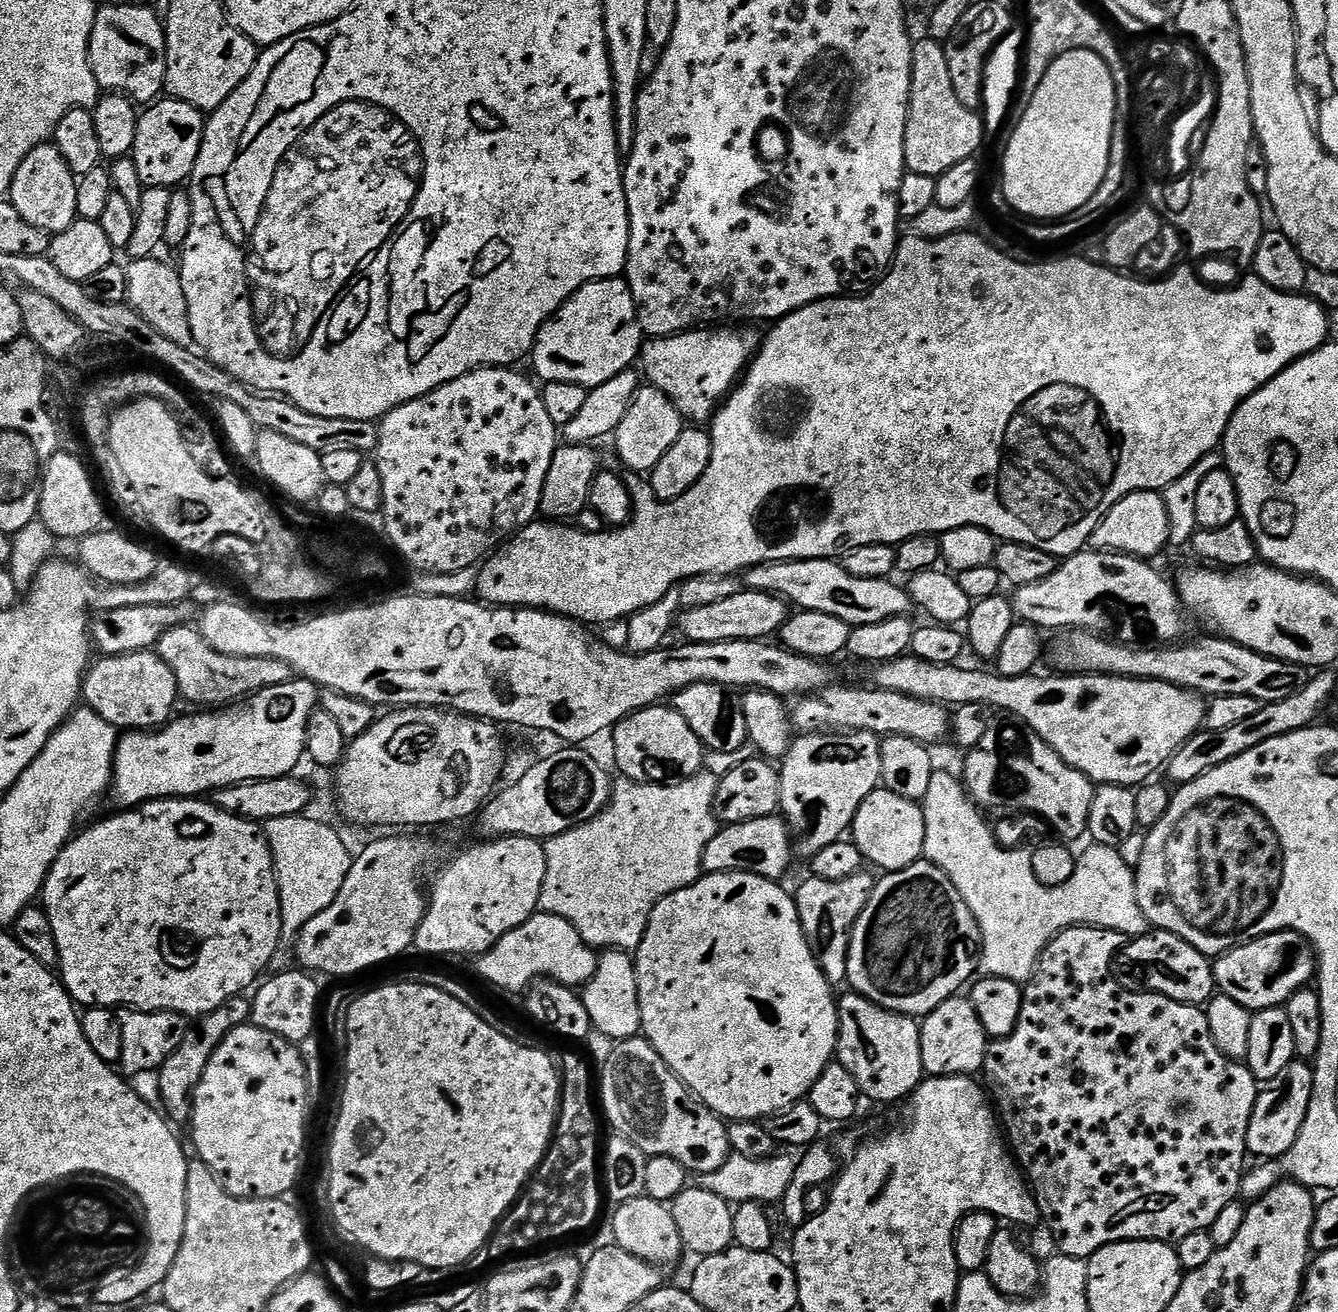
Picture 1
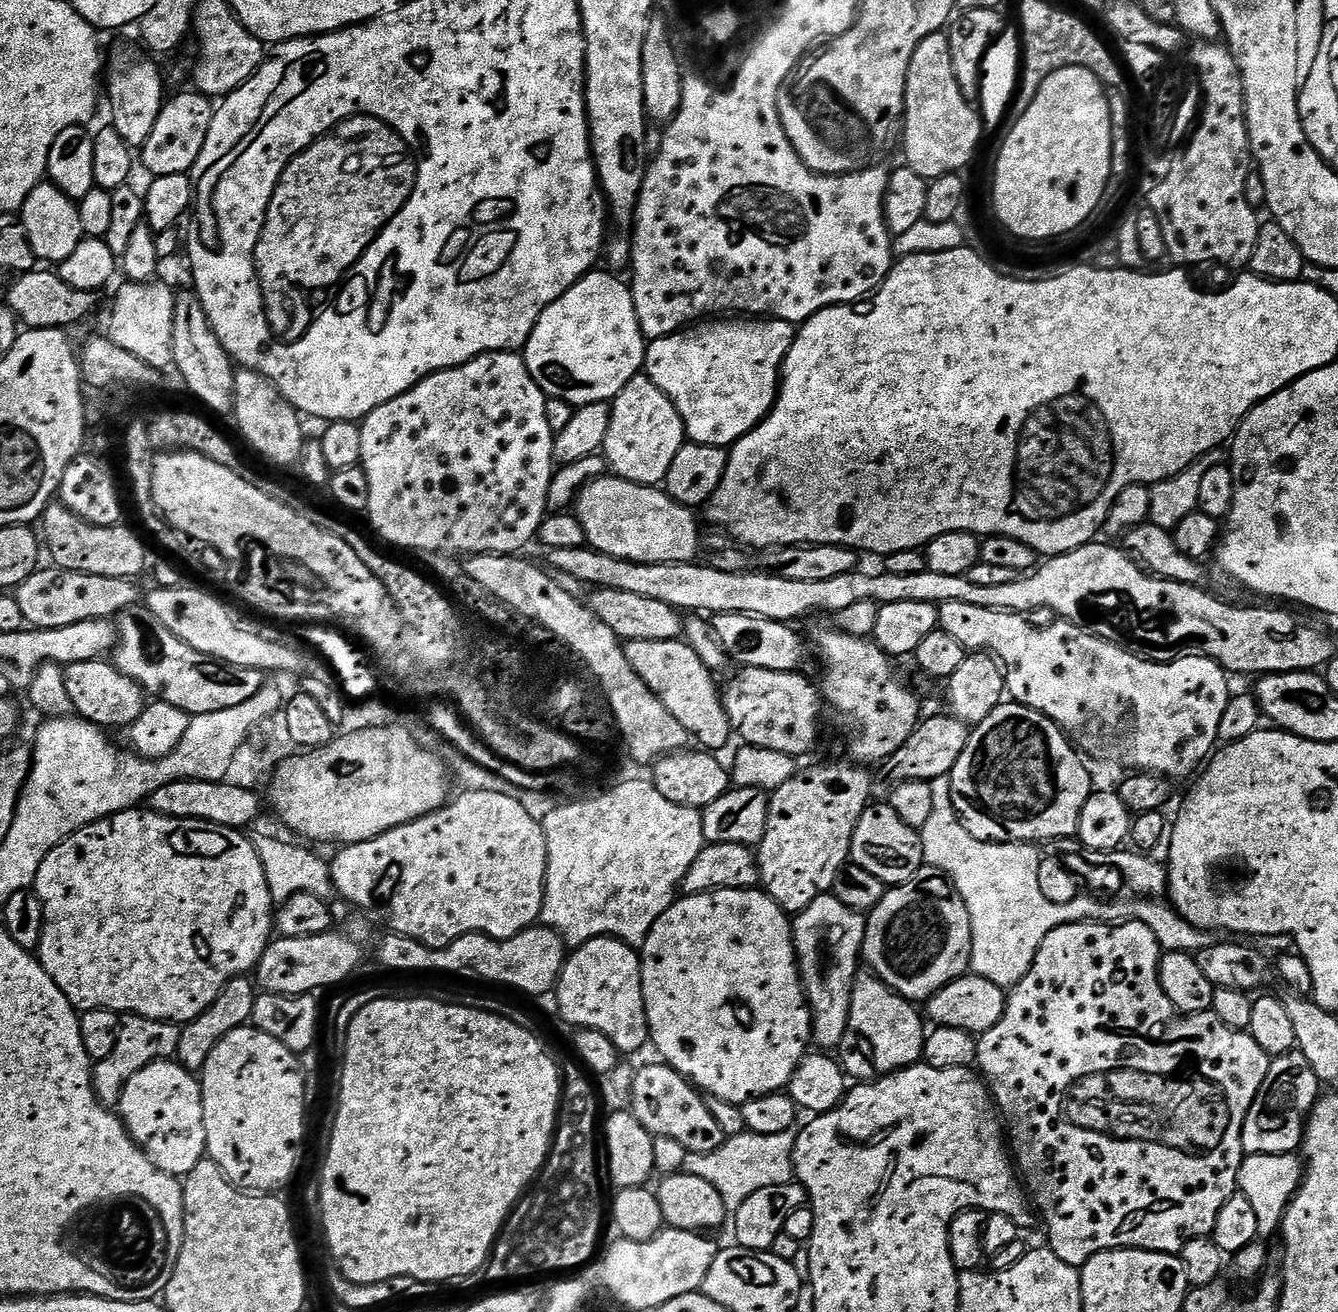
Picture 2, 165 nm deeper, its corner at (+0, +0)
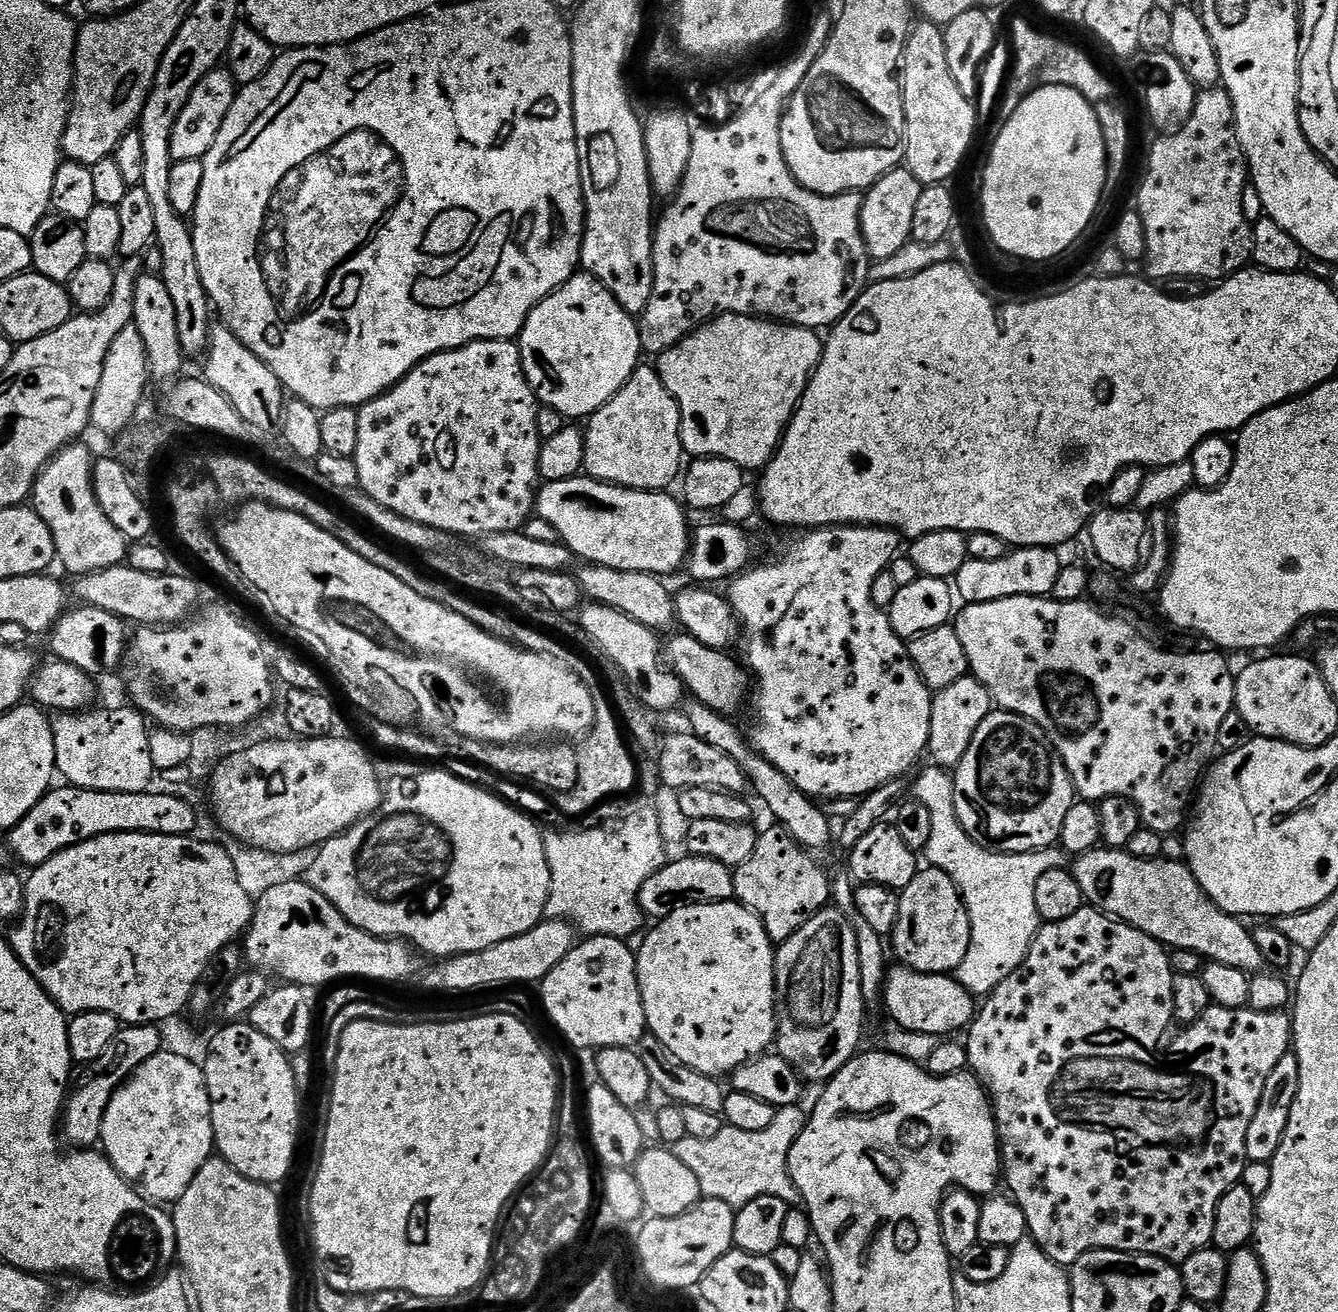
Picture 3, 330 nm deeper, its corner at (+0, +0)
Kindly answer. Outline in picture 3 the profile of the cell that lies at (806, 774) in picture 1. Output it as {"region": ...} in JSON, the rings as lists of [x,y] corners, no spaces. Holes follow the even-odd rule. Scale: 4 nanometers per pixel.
{"region":[[[771,826],[756,837],[754,854],[732,873],[735,899],[756,913],[773,945],[785,944],[813,914],[829,903],[832,880],[824,873],[817,857],[807,848],[801,848],[783,828]]]}

